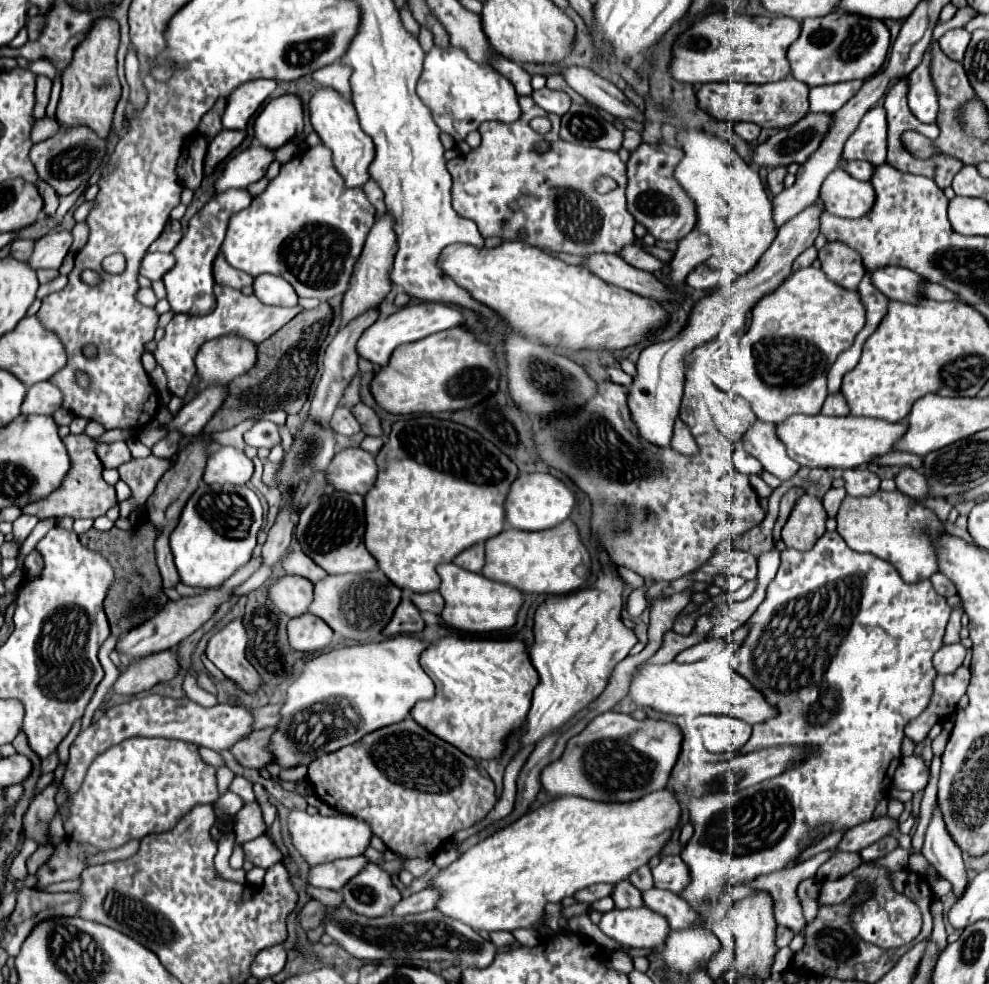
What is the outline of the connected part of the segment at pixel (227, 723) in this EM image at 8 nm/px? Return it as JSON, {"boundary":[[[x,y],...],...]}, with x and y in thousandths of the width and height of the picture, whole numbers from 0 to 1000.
{"boundary":[[[150,706],[144,710],[133,710],[129,714],[121,714],[111,718],[111,725],[105,725],[109,729],[109,739],[103,739],[101,735],[93,735],[89,741],[81,743],[77,753],[71,759],[71,775],[67,779],[63,796],[69,802],[69,808],[81,800],[91,775],[97,771],[97,767],[105,765],[107,761],[123,755],[131,749],[172,749],[172,751],[184,751],[202,759],[210,759],[216,763],[233,761],[241,751],[255,745],[255,727],[247,718],[235,718],[235,716],[216,716],[216,718],[204,718],[196,714],[194,710],[172,710],[162,706]]]}

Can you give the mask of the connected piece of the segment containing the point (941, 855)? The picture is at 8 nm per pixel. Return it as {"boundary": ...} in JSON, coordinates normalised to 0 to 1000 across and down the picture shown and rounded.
{"boundary":[[[948,816],[944,818],[944,826],[942,826],[940,838],[936,842],[932,869],[944,879],[944,883],[948,885],[950,891],[954,891],[963,897],[963,905],[969,912],[979,897],[977,883],[975,883],[971,861],[967,859],[963,849],[959,849],[959,842],[957,842]]]}

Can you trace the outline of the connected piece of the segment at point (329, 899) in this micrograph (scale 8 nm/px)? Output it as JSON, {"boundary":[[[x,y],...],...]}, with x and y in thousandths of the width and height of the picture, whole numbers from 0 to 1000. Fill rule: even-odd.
{"boundary":[[[309,899],[309,908],[311,908],[315,914],[322,914],[322,916],[324,916],[326,920],[330,920],[330,922],[336,922],[336,918],[346,918],[342,905],[322,903],[322,901],[315,901],[315,899]]]}

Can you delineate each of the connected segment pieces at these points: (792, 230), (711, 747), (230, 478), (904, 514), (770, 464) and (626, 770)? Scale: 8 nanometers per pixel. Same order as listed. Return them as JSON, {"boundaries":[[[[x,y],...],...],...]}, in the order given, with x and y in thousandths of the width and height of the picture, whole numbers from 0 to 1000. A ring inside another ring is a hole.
{"boundaries":[[[[825,204],[821,210],[813,212],[813,216],[805,218],[803,223],[799,223],[793,229],[793,233],[787,235],[787,239],[783,241],[781,249],[768,261],[768,265],[762,269],[762,273],[758,273],[756,277],[744,282],[744,286],[740,286],[736,292],[730,292],[730,294],[710,302],[702,310],[694,332],[684,342],[651,353],[651,357],[647,359],[647,365],[643,369],[641,389],[637,391],[637,399],[635,399],[637,422],[639,422],[639,428],[641,428],[643,436],[645,436],[645,442],[651,448],[655,448],[659,452],[665,452],[669,456],[679,456],[681,430],[684,430],[686,418],[688,418],[694,375],[698,373],[694,363],[700,361],[702,355],[724,347],[732,336],[738,336],[738,340],[746,340],[752,334],[756,316],[760,316],[760,312],[770,302],[775,302],[777,298],[785,296],[795,286],[795,282],[799,279],[803,263],[811,255],[821,251],[821,247],[823,247],[823,243],[827,239],[825,218],[829,218],[829,214],[833,214],[833,210],[831,210],[829,204]]],[[[710,727],[694,735],[706,741],[718,765],[744,765],[760,747],[760,739],[736,727]]],[[[224,454],[210,464],[206,477],[206,491],[235,491],[247,493],[257,481],[257,471],[239,454]]],[[[888,499],[880,507],[855,505],[847,519],[847,542],[855,548],[855,554],[863,560],[882,562],[896,568],[906,576],[914,592],[926,592],[938,588],[946,576],[946,558],[942,556],[940,544],[952,540],[952,529],[934,513],[926,511],[910,499]]],[[[764,426],[750,444],[750,454],[762,462],[775,479],[787,487],[799,487],[809,475],[795,462],[793,452],[787,448],[781,430]]],[[[615,723],[601,729],[588,745],[572,755],[568,769],[548,784],[546,796],[560,812],[582,808],[609,816],[643,814],[673,800],[688,765],[688,755],[688,741],[675,733],[643,733],[637,727]]]]}

